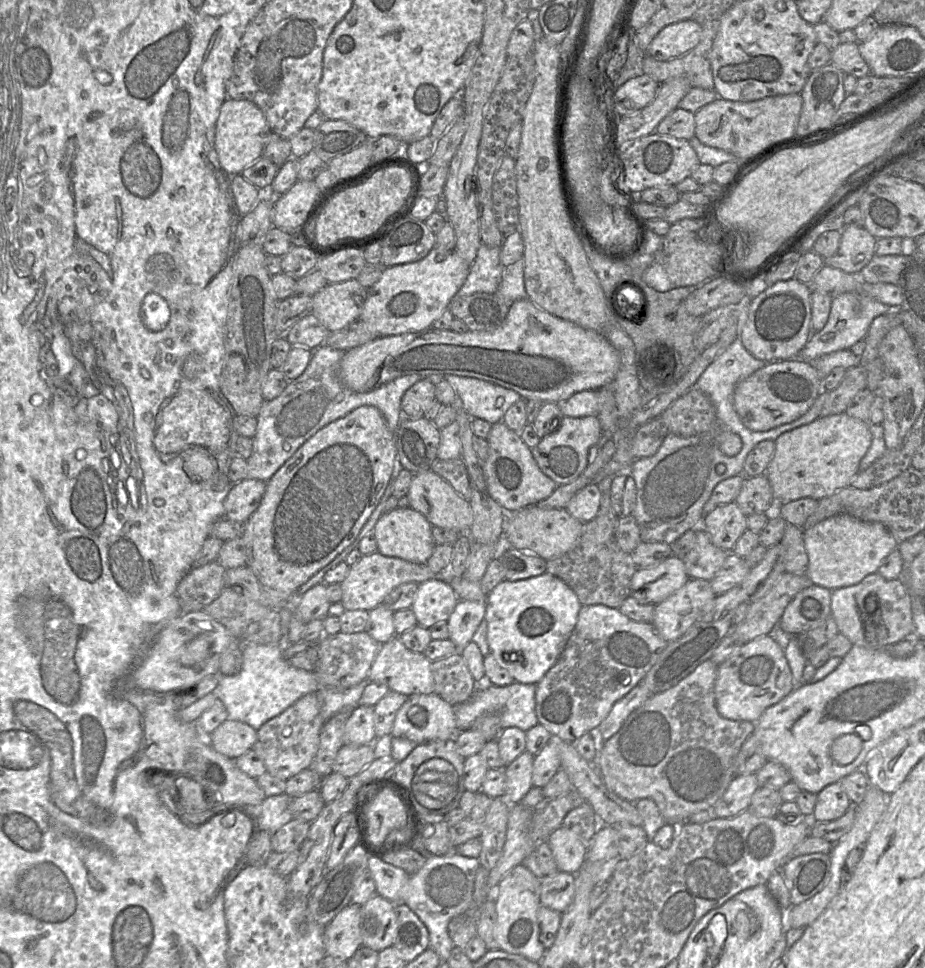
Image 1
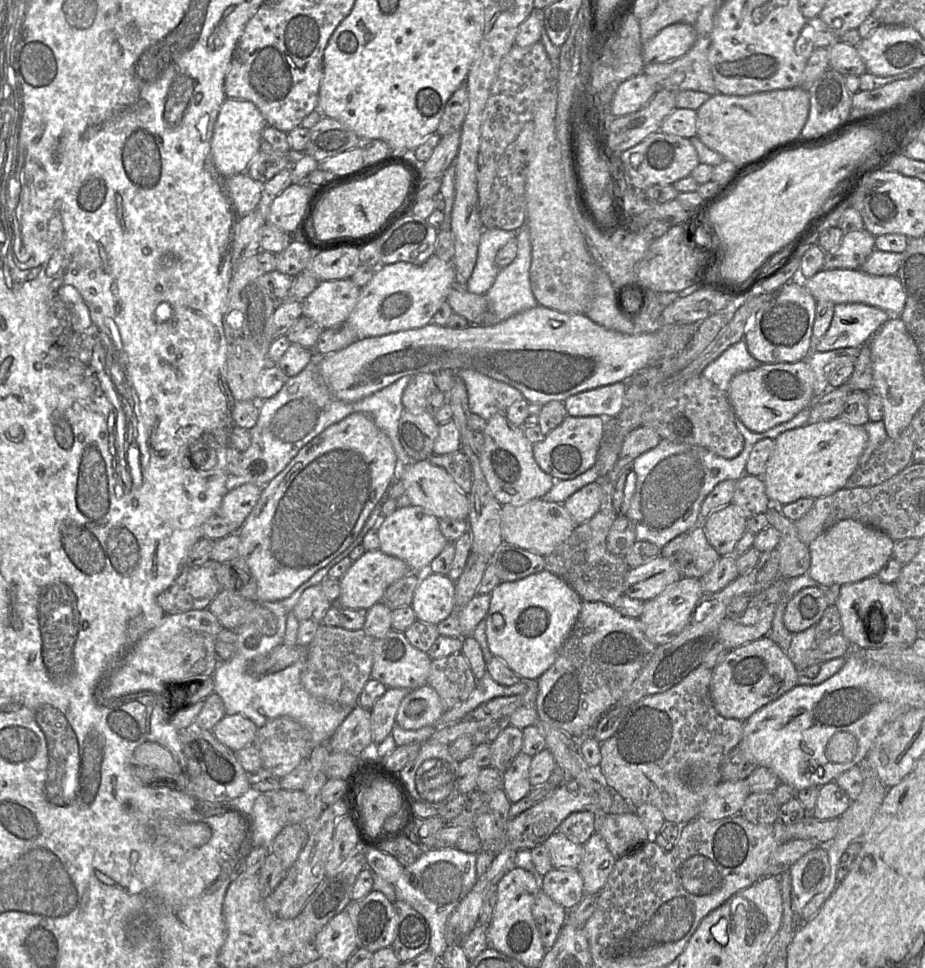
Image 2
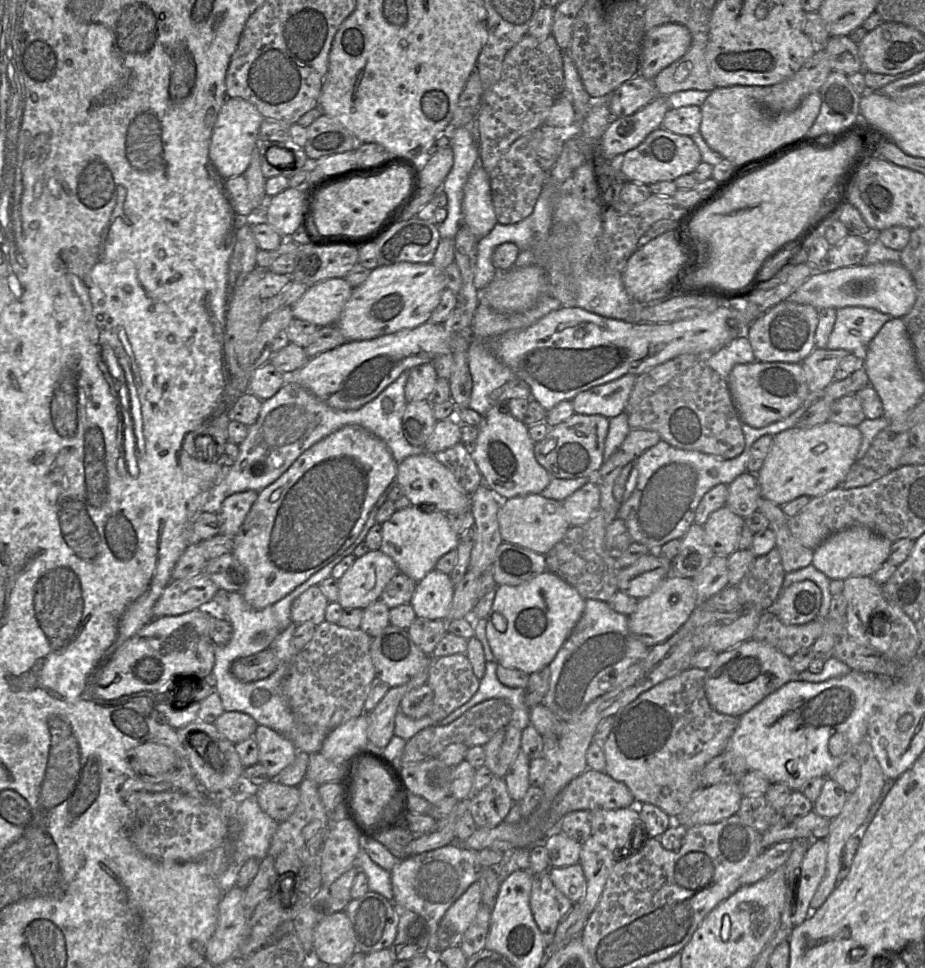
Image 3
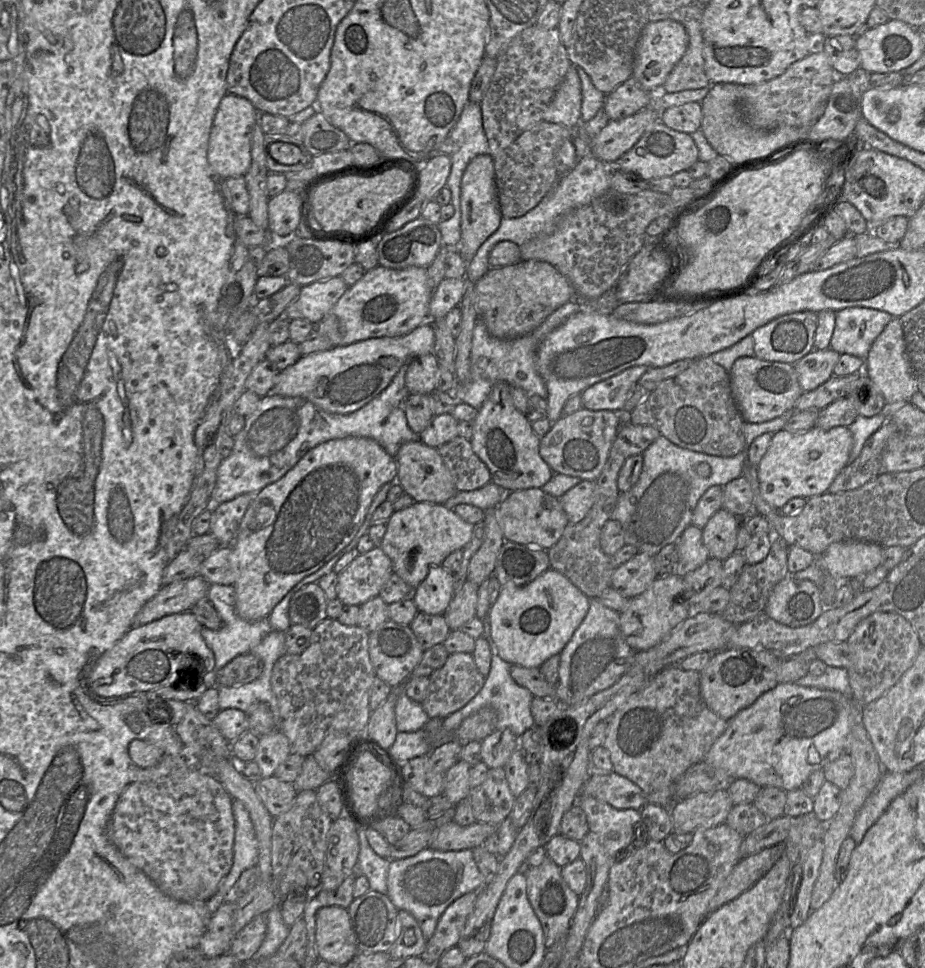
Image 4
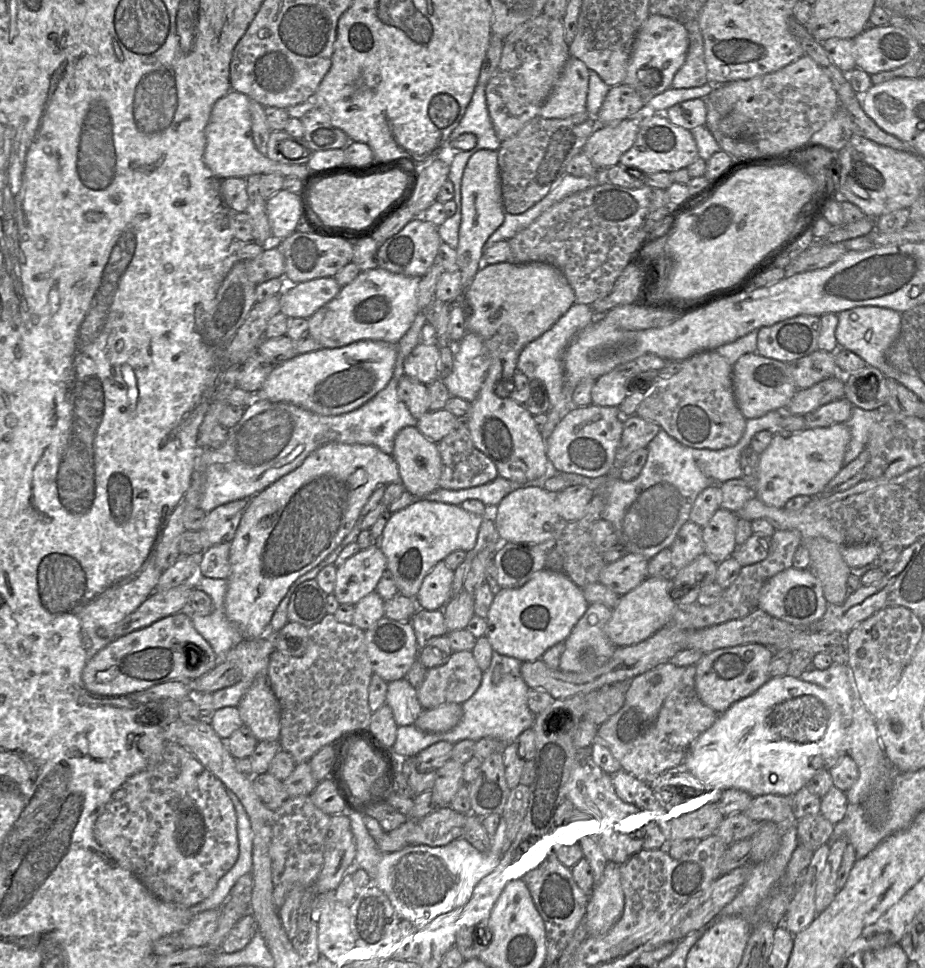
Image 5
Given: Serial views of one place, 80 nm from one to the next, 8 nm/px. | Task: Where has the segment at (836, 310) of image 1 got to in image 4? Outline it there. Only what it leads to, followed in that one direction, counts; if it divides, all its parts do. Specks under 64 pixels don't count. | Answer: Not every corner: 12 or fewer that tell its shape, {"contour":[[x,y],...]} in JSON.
{"contour":[[848,307],[836,312],[830,348],[864,360],[893,316]]}

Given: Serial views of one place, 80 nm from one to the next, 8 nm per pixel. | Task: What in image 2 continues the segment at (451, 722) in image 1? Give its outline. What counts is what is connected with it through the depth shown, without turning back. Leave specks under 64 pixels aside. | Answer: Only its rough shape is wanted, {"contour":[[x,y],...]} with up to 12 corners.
{"contour":[[427,684],[410,691],[396,724],[418,730],[439,724],[445,711]]}

